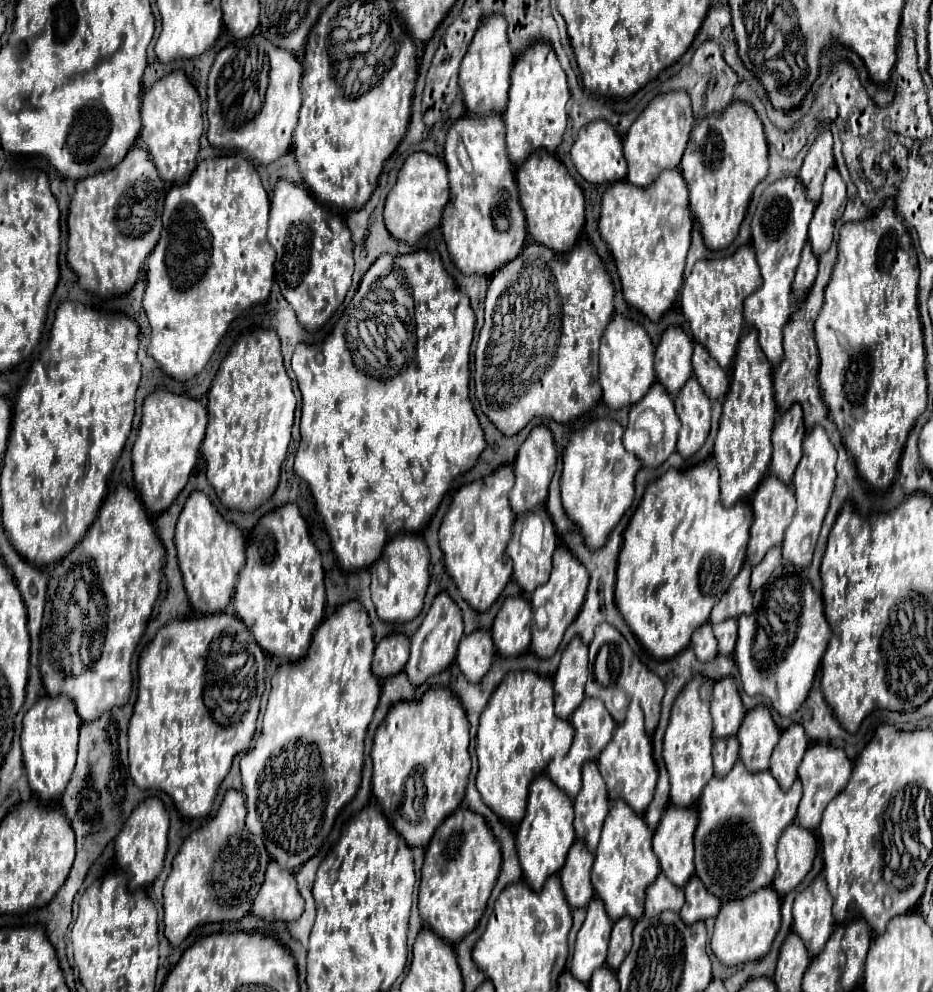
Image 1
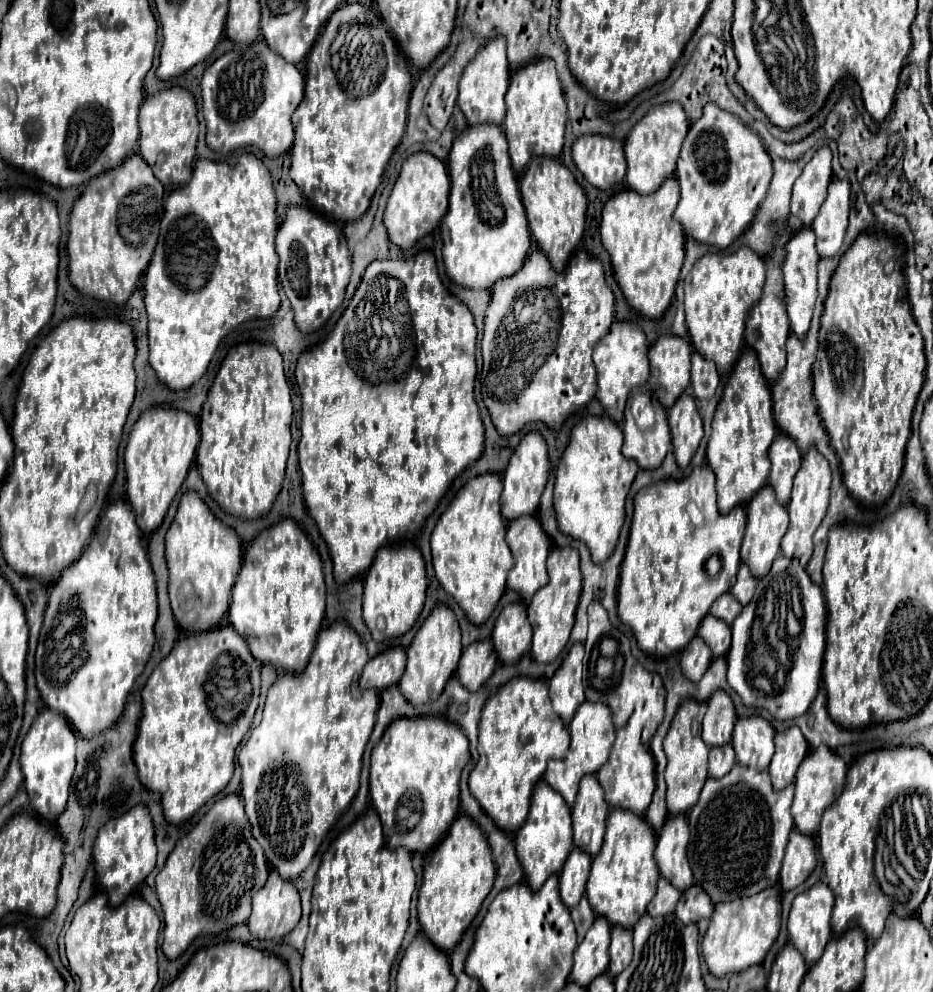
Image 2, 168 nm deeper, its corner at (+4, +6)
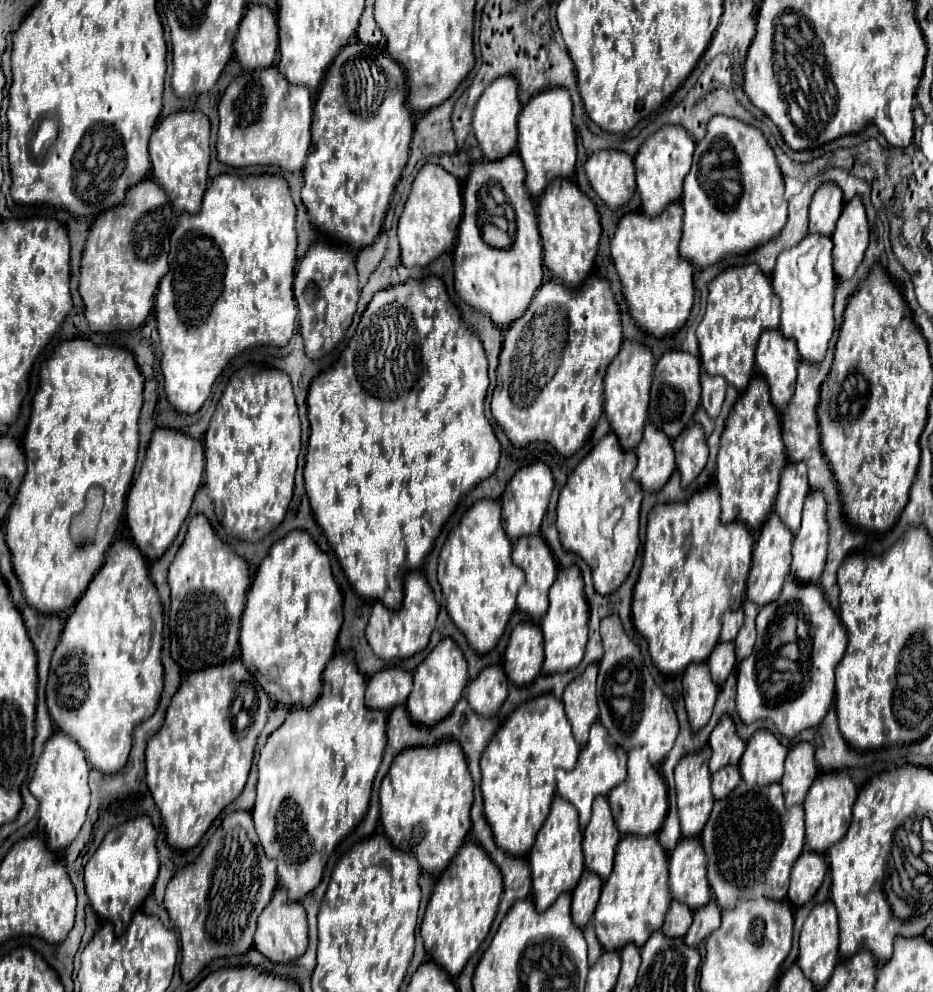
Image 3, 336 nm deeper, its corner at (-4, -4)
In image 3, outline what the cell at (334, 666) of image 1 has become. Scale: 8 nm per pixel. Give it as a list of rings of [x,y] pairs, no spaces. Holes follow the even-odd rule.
[[[344,653],[344,655],[336,655],[332,657],[332,661],[328,663],[326,671],[324,671],[324,689],[322,689],[322,695],[318,697],[318,701],[308,707],[308,709],[302,709],[302,707],[294,707],[284,725],[280,729],[276,729],[266,745],[262,747],[260,751],[260,763],[258,763],[258,795],[256,795],[256,805],[252,809],[252,817],[254,817],[254,825],[256,825],[256,833],[262,841],[262,847],[266,851],[268,857],[276,859],[278,863],[278,883],[288,891],[288,899],[290,901],[300,901],[304,895],[308,895],[322,879],[322,873],[324,873],[324,867],[326,867],[326,861],[328,857],[332,855],[332,851],[336,849],[336,845],[364,819],[366,811],[368,811],[368,803],[370,803],[370,793],[372,793],[372,781],[380,769],[380,763],[382,763],[382,755],[384,755],[384,747],[386,747],[386,713],[382,711],[370,711],[362,699],[364,699],[364,693],[366,693],[366,677],[358,671],[356,663],[354,663],[354,657],[352,653]]]

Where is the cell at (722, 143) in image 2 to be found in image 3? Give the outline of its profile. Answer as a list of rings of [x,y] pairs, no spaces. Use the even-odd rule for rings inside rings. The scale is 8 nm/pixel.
[[[716,115],[708,123],[708,133],[696,143],[694,163],[684,179],[682,193],[684,207],[684,233],[680,241],[680,257],[692,265],[706,269],[726,255],[744,255],[780,235],[788,219],[788,203],[784,199],[784,179],[776,163],[776,155],[760,129],[738,121],[734,117]]]

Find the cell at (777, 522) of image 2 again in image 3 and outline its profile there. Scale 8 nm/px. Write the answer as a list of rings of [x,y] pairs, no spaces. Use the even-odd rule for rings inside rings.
[[[772,513],[770,519],[762,525],[760,537],[756,541],[754,555],[752,555],[752,569],[750,569],[748,583],[746,583],[748,585],[746,587],[746,597],[754,605],[764,607],[764,605],[774,603],[778,599],[780,589],[784,585],[784,579],[788,577],[788,571],[790,571],[790,561],[792,561],[790,547],[792,547],[792,531],[778,519],[776,513]]]

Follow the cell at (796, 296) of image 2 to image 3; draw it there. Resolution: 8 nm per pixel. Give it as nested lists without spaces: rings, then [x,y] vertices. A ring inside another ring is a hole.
[[[806,235],[798,245],[778,255],[772,271],[772,289],[782,301],[780,331],[794,339],[802,361],[820,363],[826,355],[828,341],[834,333],[834,291],[836,275],[832,269],[832,239],[822,235]]]

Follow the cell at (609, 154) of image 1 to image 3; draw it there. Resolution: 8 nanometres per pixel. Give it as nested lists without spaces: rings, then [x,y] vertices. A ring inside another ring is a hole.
[[[598,151],[584,165],[596,195],[610,209],[628,203],[636,191],[634,159],[624,151]]]

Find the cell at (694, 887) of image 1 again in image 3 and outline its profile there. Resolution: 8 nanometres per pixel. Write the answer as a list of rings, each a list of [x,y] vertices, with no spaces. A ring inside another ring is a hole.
[[[712,901],[710,907],[702,907],[702,911],[694,911],[694,921],[684,937],[684,943],[688,947],[698,947],[700,941],[704,941],[718,927],[720,927],[720,907]]]

